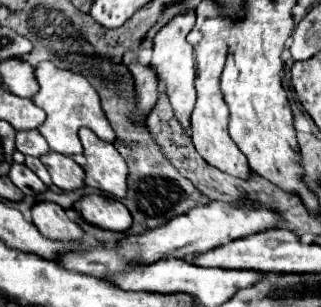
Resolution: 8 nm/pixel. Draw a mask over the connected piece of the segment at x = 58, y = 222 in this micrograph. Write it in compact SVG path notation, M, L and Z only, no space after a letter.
M46 200L36 202L36 206L32 208L32 222L46 238L58 238L66 242L66 238L84 236L82 228L66 216L66 210L62 206L54 202L46 202Z

